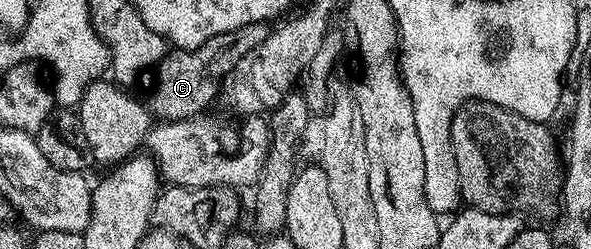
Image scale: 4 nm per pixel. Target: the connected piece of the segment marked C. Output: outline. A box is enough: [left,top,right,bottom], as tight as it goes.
[148,22,271,122]

